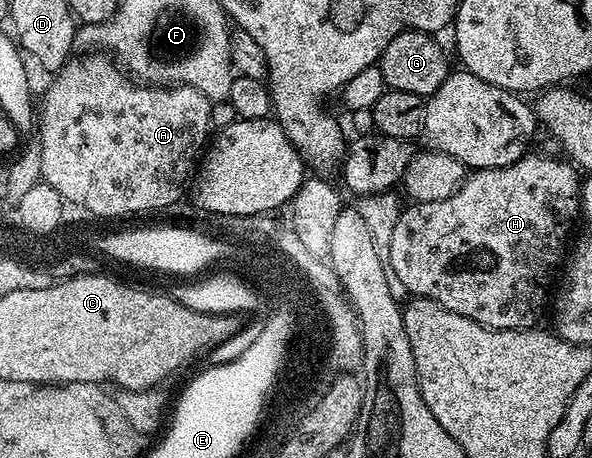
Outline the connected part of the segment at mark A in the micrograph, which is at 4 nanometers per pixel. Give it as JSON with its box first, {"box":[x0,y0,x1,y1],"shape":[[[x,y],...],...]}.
{"box":[36,50,212,216],"shape":[[[94,50],[89,54],[82,54],[82,57],[77,60],[77,58],[71,58],[67,60],[66,64],[61,68],[59,72],[53,77],[54,80],[50,85],[46,88],[46,97],[41,97],[40,100],[40,111],[36,116],[36,137],[38,136],[38,140],[36,140],[36,146],[40,150],[40,170],[42,171],[42,180],[48,186],[52,186],[52,190],[56,190],[56,194],[60,194],[63,198],[63,201],[67,205],[75,204],[78,208],[83,208],[86,212],[91,212],[94,216],[134,216],[137,212],[158,212],[161,208],[170,208],[174,203],[177,202],[178,199],[182,196],[182,191],[187,191],[188,181],[191,179],[192,173],[195,171],[196,165],[199,163],[200,157],[203,155],[204,149],[208,144],[208,137],[212,132],[212,125],[210,123],[210,106],[212,103],[211,97],[205,96],[202,93],[202,89],[200,88],[192,88],[188,84],[179,84],[177,86],[165,86],[166,88],[146,88],[150,86],[143,86],[141,83],[135,82],[105,51],[102,50]]]}

